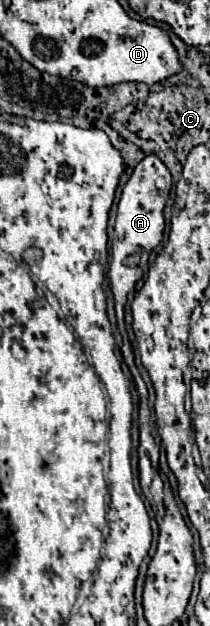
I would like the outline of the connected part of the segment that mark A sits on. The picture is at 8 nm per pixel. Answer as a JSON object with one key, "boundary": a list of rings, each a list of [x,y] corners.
{"boundary":[[[155,154],[145,156],[137,164],[127,186],[123,188],[119,208],[117,208],[117,220],[115,220],[117,242],[113,242],[111,264],[109,264],[109,284],[115,296],[115,313],[119,332],[125,332],[123,312],[125,312],[127,296],[135,288],[143,272],[148,270],[150,253],[159,246],[163,238],[163,228],[165,228],[163,208],[165,208],[165,202],[169,200],[169,192],[171,192],[171,174]]]}

